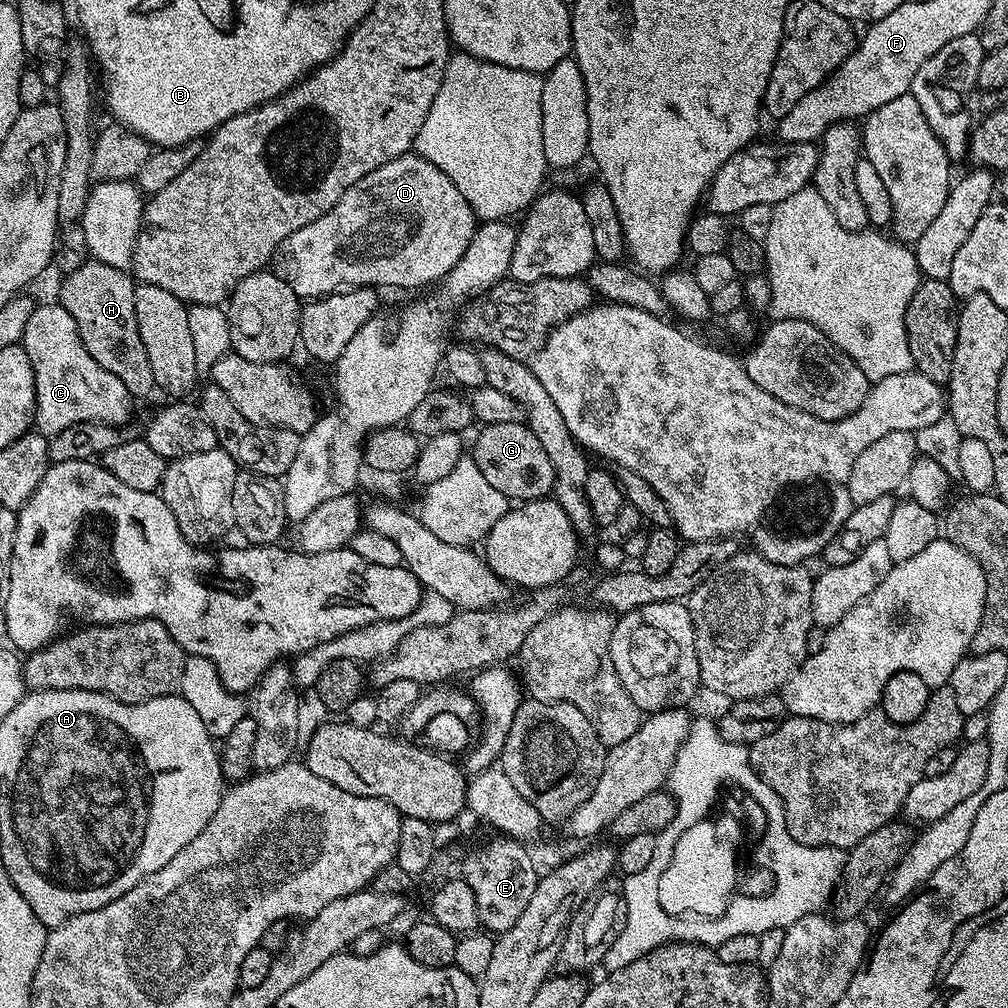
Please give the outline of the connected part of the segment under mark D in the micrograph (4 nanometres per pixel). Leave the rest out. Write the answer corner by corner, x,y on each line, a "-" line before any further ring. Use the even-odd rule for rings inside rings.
407,154
387,160
378,170
370,170
366,178
358,178
329,212
294,230
272,253
270,268
296,296
308,302
347,289
420,288
443,280
462,254
466,254
477,227
472,207
458,194
454,182
434,162

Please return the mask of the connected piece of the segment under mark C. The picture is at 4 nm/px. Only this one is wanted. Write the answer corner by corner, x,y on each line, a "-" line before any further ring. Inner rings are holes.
59,302
37,303
34,314
30,314
30,322
26,322
22,343
36,383
35,431
49,437
78,422
124,426
131,418
134,397
110,370
98,366
98,362
90,358
74,318
70,318

